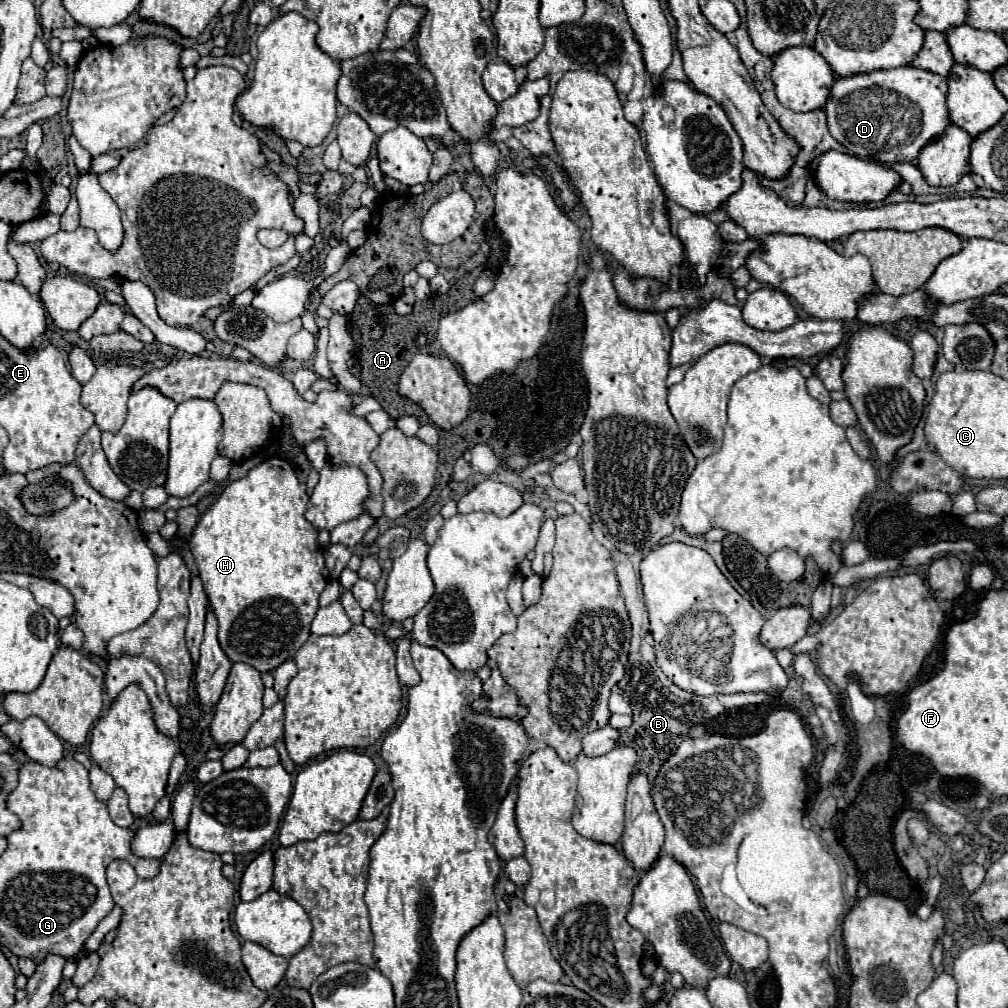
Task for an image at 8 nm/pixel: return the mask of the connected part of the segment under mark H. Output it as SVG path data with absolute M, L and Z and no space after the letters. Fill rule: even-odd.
M274 455L252 467L246 477L230 481L200 515L192 531L190 551L220 625L218 641L232 663L250 663L260 673L274 671L280 663L292 659L310 635L318 597L328 581L328 569L318 543L318 529L304 517L306 505L306 485L298 481L290 461Z

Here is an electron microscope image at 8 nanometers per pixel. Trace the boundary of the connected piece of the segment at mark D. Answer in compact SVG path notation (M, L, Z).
M904 65L838 77L824 105L828 129L852 155L876 163L914 161L924 143L942 135L950 125L946 107L948 85L942 75Z

